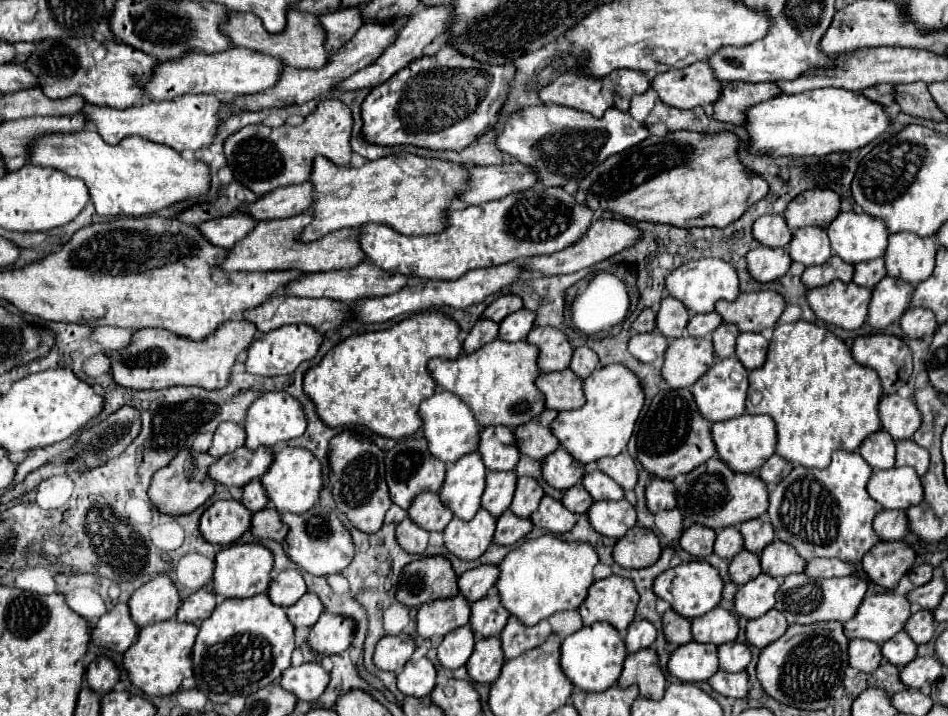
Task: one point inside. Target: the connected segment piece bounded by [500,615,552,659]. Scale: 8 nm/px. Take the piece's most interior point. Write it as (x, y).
(516, 639)

